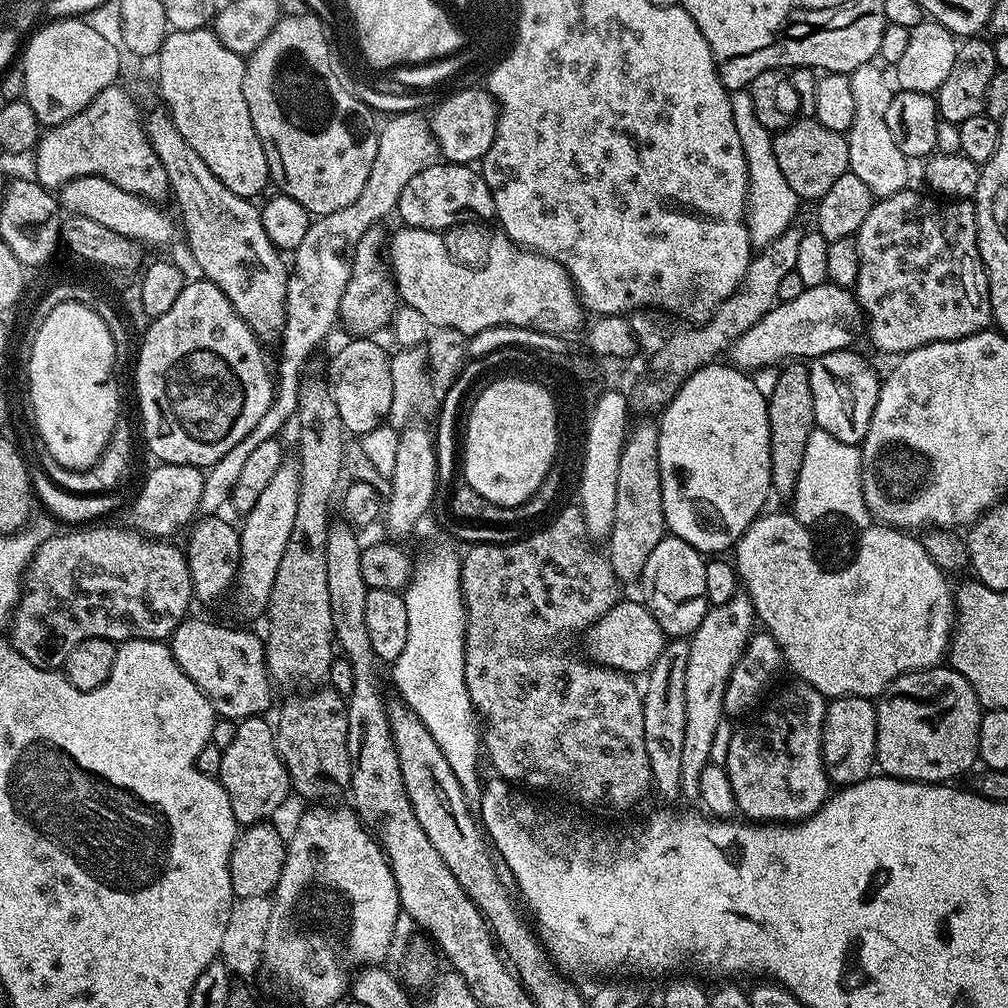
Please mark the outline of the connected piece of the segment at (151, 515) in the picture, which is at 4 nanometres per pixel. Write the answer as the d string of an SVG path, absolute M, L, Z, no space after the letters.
M160 462L155 466L128 512L127 523L148 538L172 538L179 528L187 529L200 510L205 473L189 464Z

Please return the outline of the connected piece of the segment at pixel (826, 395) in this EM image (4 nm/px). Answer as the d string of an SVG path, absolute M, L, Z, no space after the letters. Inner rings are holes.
M856 350L831 352L817 356L808 364L810 394L814 394L814 418L816 427L834 434L838 442L864 443L866 430L870 430L870 418L874 418L874 406L882 383L881 377L856 353Z

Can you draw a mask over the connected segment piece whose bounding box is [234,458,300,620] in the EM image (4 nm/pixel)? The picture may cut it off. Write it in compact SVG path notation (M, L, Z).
M285 459L284 465L274 474L270 483L258 494L258 502L254 502L254 510L243 513L244 525L239 525L240 533L240 568L236 571L234 593L236 592L236 608L252 620L255 616L263 617L268 607L270 590L274 586L274 574L278 574L278 562L282 562L282 553L286 551L286 542L290 539L290 530L294 527L294 514L298 514L298 490L300 489L300 469L297 461Z

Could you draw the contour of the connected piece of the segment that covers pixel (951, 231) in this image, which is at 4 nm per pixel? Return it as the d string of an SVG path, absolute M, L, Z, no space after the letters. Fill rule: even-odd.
M912 191L877 199L855 234L858 276L854 295L866 321L866 336L868 332L869 342L880 352L903 354L934 342L966 338L993 323L988 275L976 241L975 203L971 199L931 200Z

